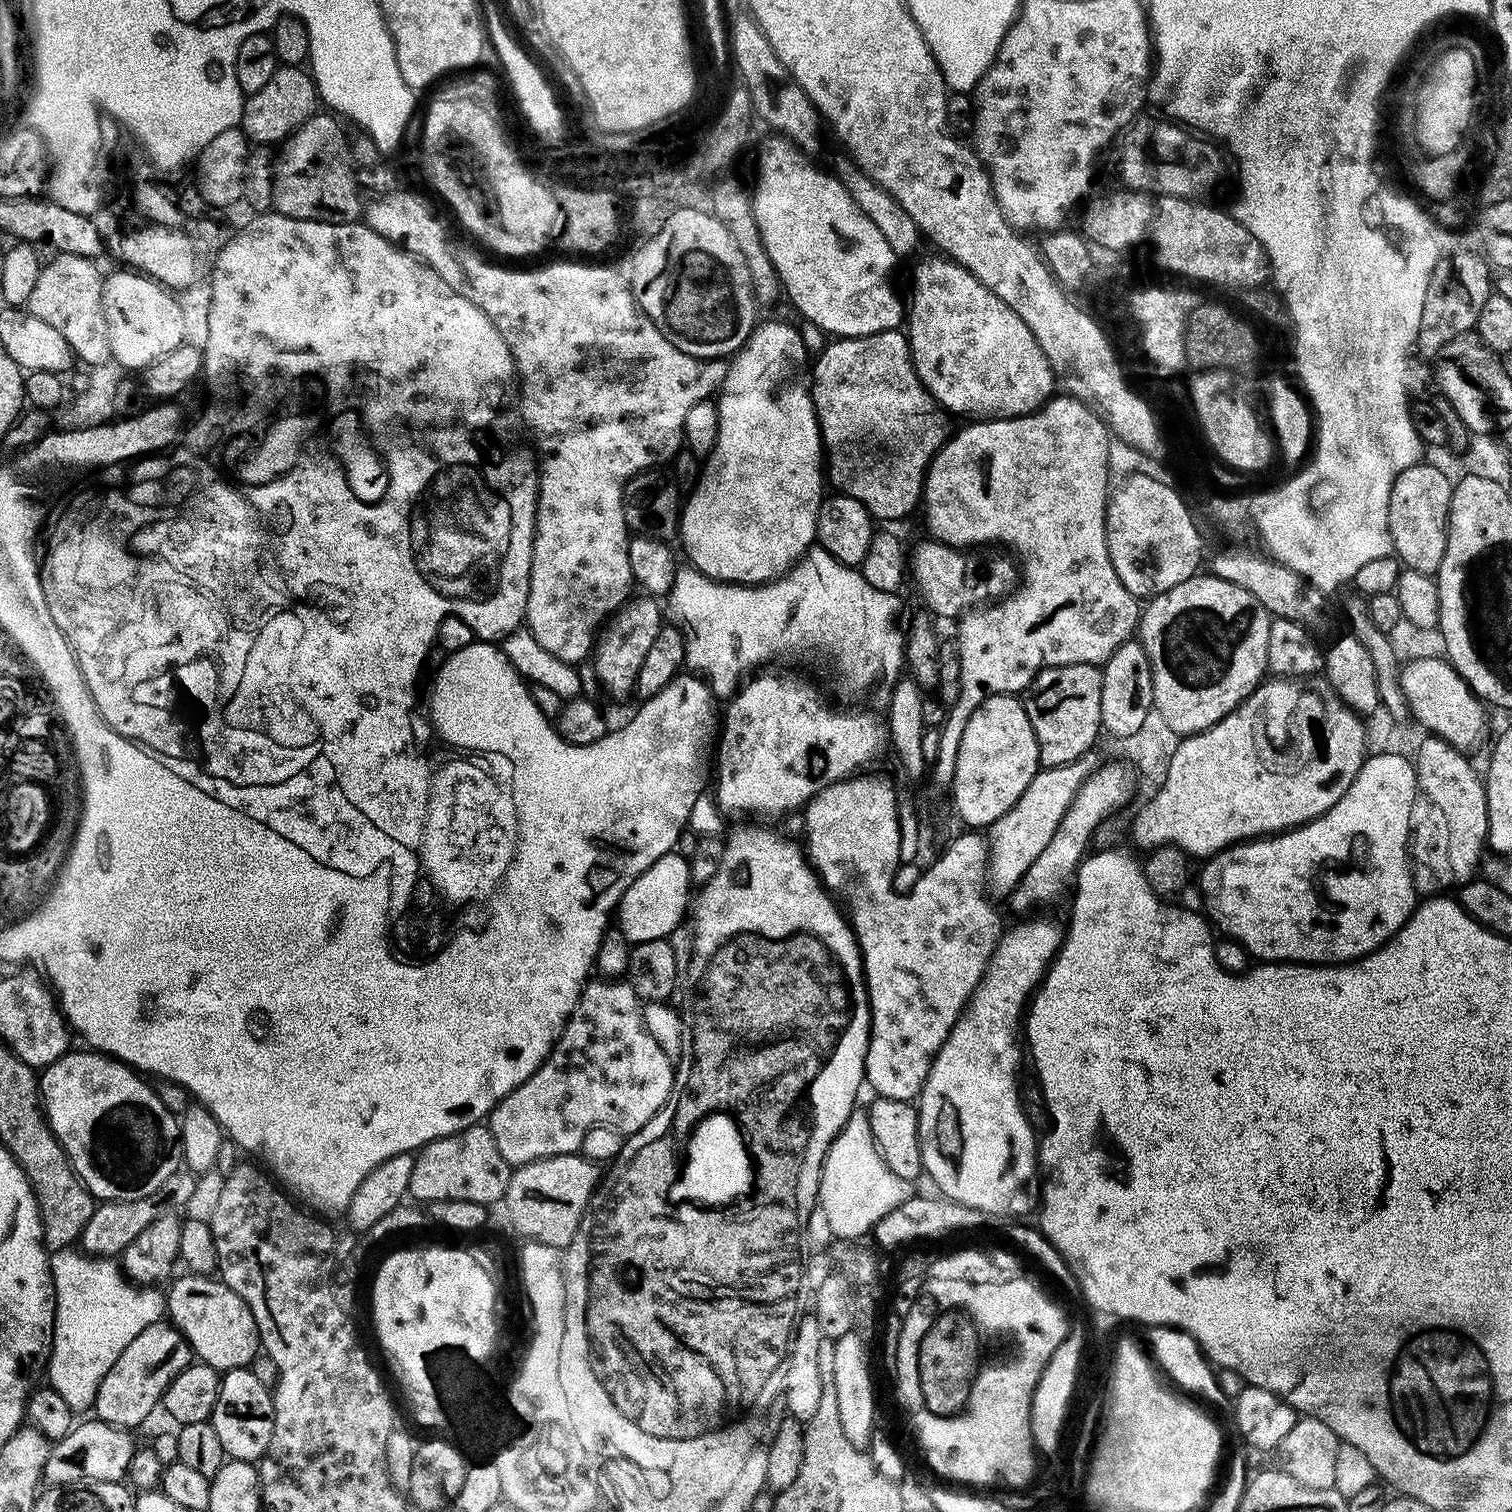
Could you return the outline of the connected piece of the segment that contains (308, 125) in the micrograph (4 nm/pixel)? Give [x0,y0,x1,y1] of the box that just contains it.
[278,115,364,224]

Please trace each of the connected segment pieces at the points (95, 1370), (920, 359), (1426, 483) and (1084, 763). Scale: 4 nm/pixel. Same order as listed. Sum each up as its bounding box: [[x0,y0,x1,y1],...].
[[46,1247,166,1414],[906,255,1058,420],[1388,462,1453,570],[989,751,1098,894]]

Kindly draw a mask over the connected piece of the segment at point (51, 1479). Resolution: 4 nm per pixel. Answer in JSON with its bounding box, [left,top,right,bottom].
[43,1418,138,1486]

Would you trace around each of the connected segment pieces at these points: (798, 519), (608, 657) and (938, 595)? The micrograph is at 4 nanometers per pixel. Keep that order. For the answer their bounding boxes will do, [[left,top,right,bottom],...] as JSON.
[[678,320,826,586],[590,599,662,699],[910,538,1018,617]]

